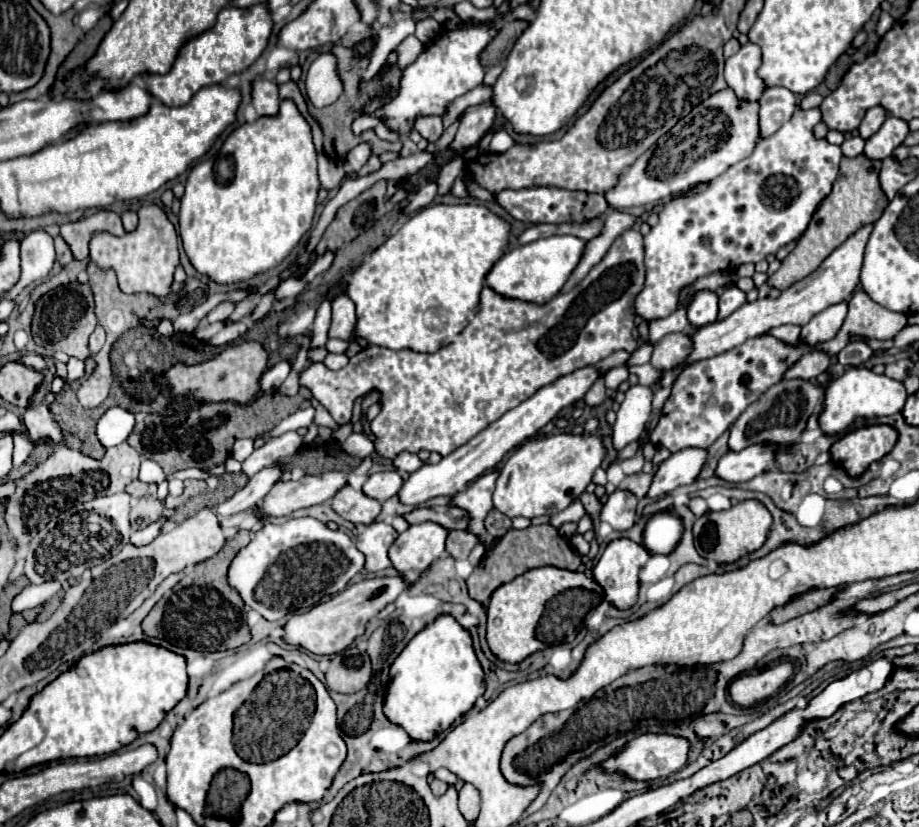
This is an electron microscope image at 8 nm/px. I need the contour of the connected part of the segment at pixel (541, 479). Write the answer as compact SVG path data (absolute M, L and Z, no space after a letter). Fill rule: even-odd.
M547 435L545 439L529 439L519 445L513 455L501 467L501 475L497 479L497 489L493 493L495 509L503 509L503 513L517 517L523 515L533 519L537 515L555 515L579 497L585 487L591 483L593 471L601 465L605 455L603 443L597 435Z

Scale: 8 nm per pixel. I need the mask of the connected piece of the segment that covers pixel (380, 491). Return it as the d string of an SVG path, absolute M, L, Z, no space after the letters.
M383 471L383 473L373 473L369 475L369 479L365 481L363 485L363 493L371 499L377 499L377 501L385 501L393 495L397 495L399 487L403 485L403 479L397 471Z

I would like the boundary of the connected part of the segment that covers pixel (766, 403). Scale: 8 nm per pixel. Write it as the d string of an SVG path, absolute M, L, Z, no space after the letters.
M783 379L769 387L755 403L751 403L745 413L729 429L729 451L743 451L745 447L757 443L777 443L777 451L793 449L805 431L805 423L813 411L817 411L825 389L805 379Z

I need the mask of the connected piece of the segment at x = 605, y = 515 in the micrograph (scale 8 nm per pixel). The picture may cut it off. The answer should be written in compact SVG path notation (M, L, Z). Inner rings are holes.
M615 491L603 505L599 519L609 523L617 531L627 531L635 523L635 509L637 509L637 499L633 493Z

